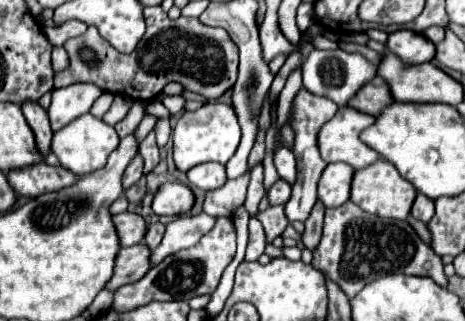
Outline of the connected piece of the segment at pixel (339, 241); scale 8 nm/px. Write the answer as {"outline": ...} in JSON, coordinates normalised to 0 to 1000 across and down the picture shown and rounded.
{"outline":[[[742,629],[729,648],[699,654],[699,704],[690,723],[690,748],[673,779],[669,829],[729,885],[729,897],[751,928],[815,860],[849,847],[918,860],[944,891],[961,891],[948,804],[897,735],[875,685],[824,685],[815,673],[781,660],[768,636],[755,629]]]}

